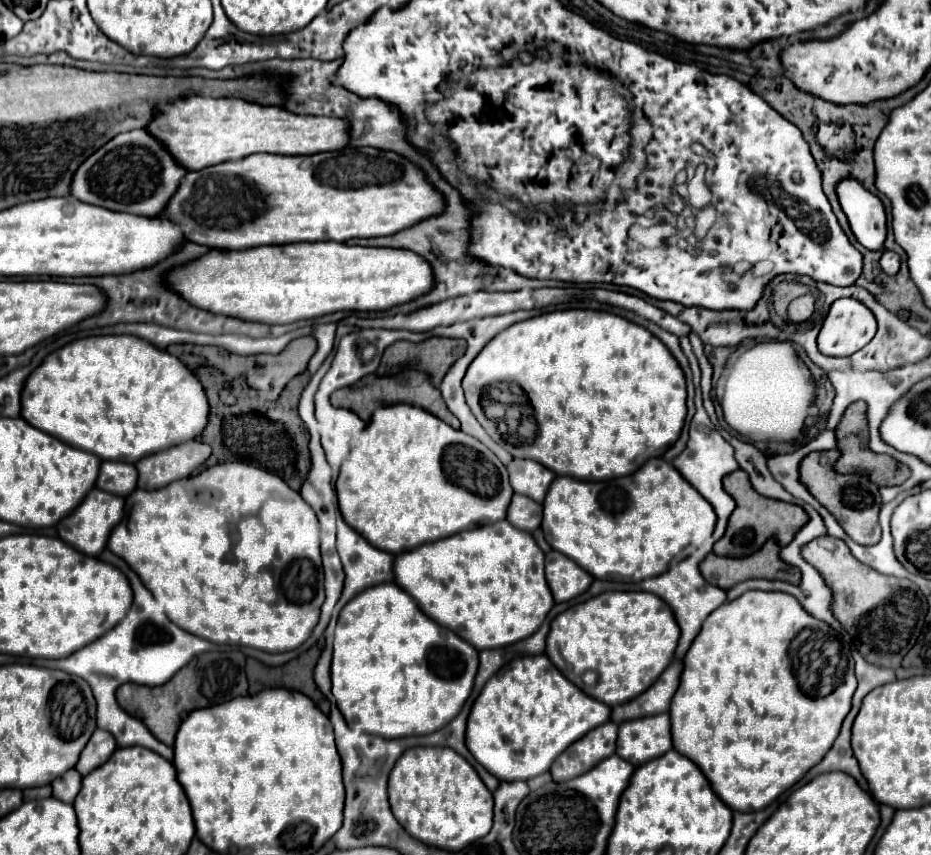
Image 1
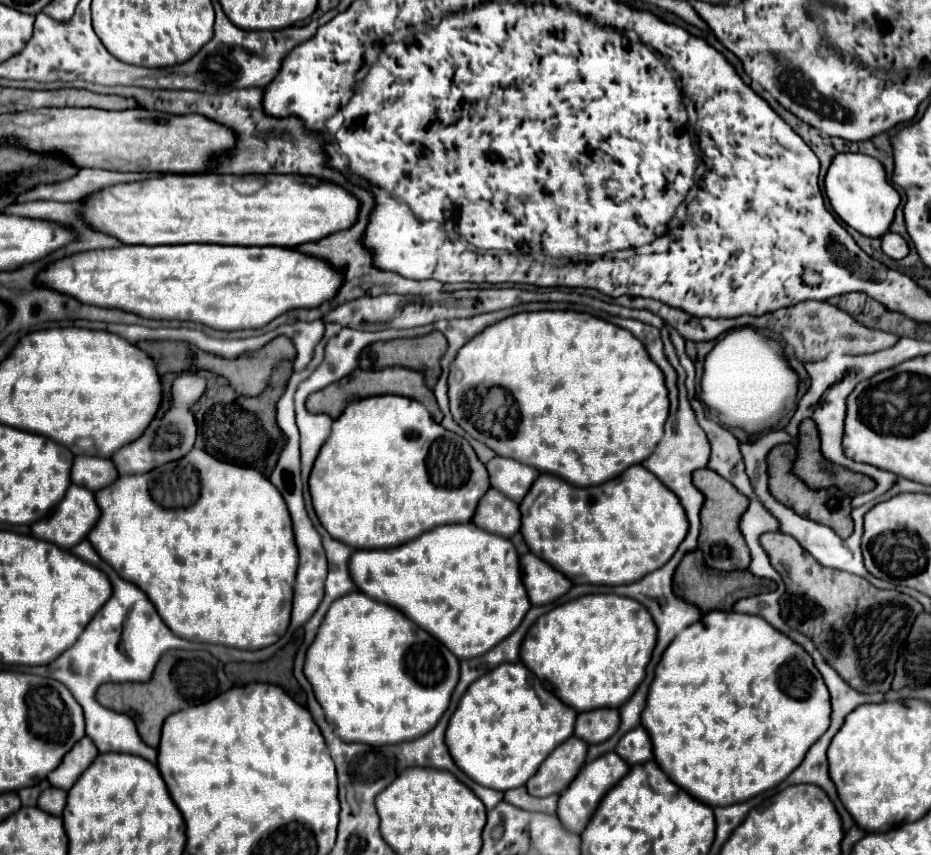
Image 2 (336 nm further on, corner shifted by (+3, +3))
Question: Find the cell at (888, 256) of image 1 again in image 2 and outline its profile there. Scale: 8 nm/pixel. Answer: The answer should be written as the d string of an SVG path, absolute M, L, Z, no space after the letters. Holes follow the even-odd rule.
M886 232L882 236L882 252L894 260L900 260L908 254L908 244L900 234L894 232Z

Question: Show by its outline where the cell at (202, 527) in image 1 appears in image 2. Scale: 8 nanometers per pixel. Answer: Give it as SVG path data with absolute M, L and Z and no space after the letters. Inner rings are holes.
M194 448L184 458L176 462L168 462L156 470L150 470L148 474L120 476L112 486L106 486L104 490L96 492L96 502L102 510L102 516L100 516L100 522L88 534L90 544L124 580L140 586L148 594L160 618L168 624L168 628L176 636L190 640L190 642L202 642L202 644L210 642L210 644L238 648L238 650L262 650L266 646L276 644L286 634L290 626L294 580L296 580L296 570L298 570L298 548L294 542L292 518L288 514L288 506L284 504L284 498L280 496L280 490L276 490L276 486L268 478L264 478L258 470L220 462L212 458L210 454Z

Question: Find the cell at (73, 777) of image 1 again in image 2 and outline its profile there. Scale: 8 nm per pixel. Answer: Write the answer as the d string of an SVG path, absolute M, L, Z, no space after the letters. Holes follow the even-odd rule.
M46 788L38 798L38 806L44 808L44 812L60 816L66 806L66 792L60 788Z

